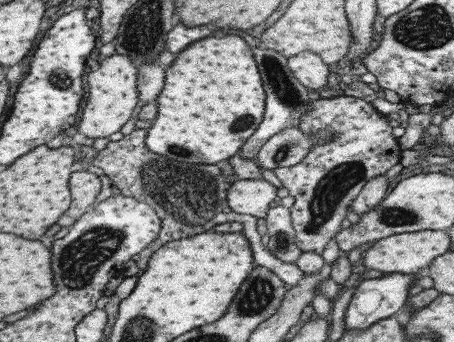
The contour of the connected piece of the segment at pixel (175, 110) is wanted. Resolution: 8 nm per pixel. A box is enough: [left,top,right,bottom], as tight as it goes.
[147,37,266,165]

